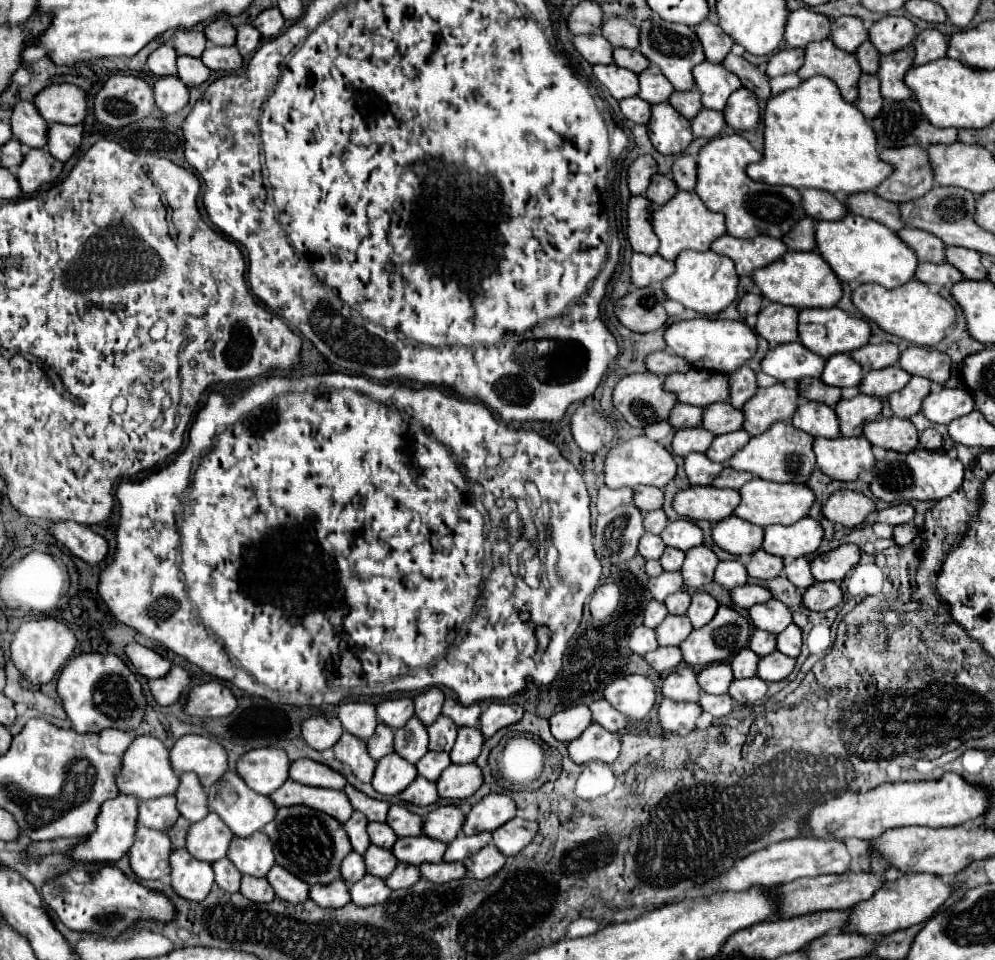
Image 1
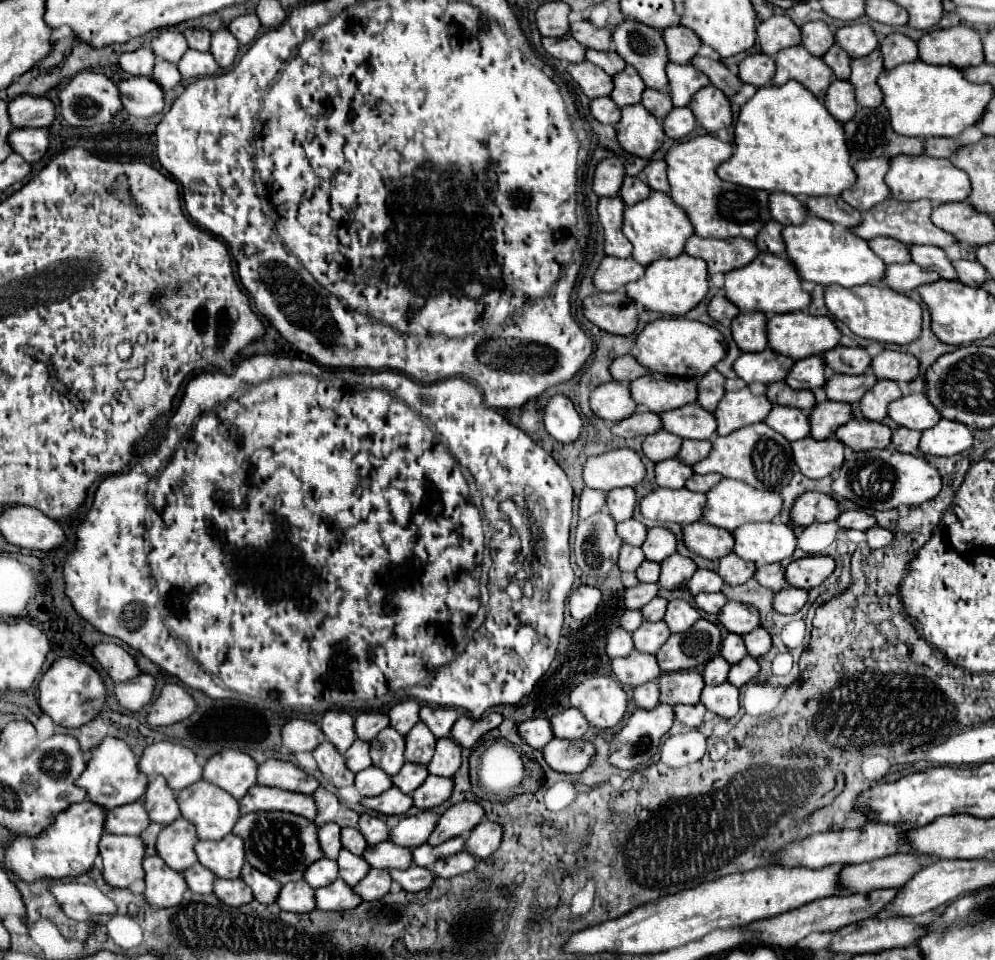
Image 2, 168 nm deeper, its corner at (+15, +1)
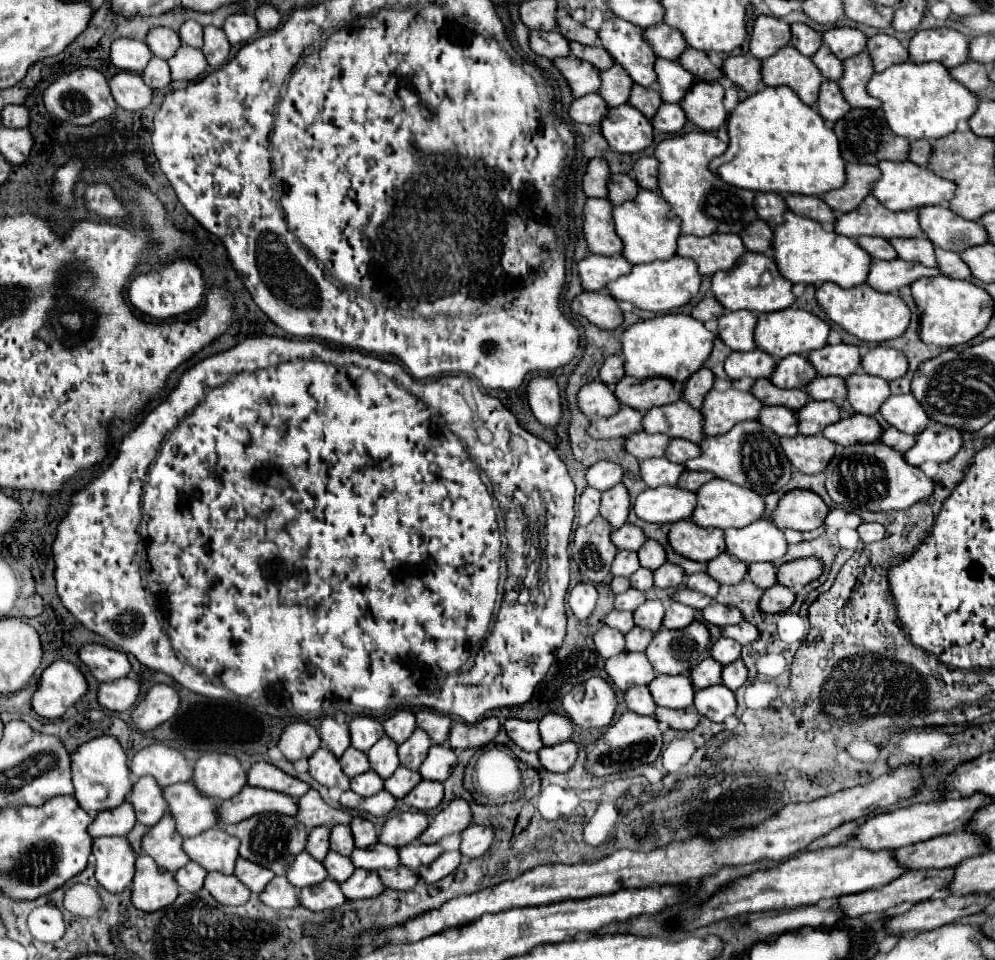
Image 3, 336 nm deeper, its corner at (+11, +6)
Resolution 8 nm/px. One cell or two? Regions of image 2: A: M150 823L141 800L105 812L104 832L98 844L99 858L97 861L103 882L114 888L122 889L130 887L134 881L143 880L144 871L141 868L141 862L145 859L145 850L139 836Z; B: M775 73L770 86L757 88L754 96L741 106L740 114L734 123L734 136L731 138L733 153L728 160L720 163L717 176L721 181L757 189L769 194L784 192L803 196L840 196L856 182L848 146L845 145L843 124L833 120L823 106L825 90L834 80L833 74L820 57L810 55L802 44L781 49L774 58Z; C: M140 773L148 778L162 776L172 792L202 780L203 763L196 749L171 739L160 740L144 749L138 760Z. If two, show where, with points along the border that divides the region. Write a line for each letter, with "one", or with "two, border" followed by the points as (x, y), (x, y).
A: two, border (104, 832), (121, 834), (138, 836)
B: two, border (771, 84), (780, 85), (790, 79), (797, 80), (822, 102)
C: one

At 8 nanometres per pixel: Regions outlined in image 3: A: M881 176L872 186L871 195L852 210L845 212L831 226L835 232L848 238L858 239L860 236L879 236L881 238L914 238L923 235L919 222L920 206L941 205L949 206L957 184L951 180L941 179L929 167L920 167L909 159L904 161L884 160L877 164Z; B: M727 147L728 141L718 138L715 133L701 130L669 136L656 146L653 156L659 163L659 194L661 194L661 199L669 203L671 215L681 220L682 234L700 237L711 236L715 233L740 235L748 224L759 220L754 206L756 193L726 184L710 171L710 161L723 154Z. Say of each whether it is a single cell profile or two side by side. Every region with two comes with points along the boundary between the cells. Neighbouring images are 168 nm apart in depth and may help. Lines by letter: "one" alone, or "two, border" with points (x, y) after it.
A: two, border (871, 195), (885, 207), (894, 211), (919, 206)
B: one

